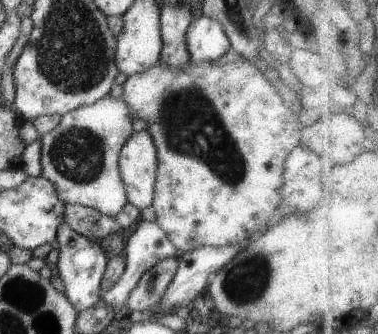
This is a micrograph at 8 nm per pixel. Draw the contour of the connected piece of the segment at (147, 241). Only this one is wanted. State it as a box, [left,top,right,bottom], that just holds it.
[100,220,178,313]

